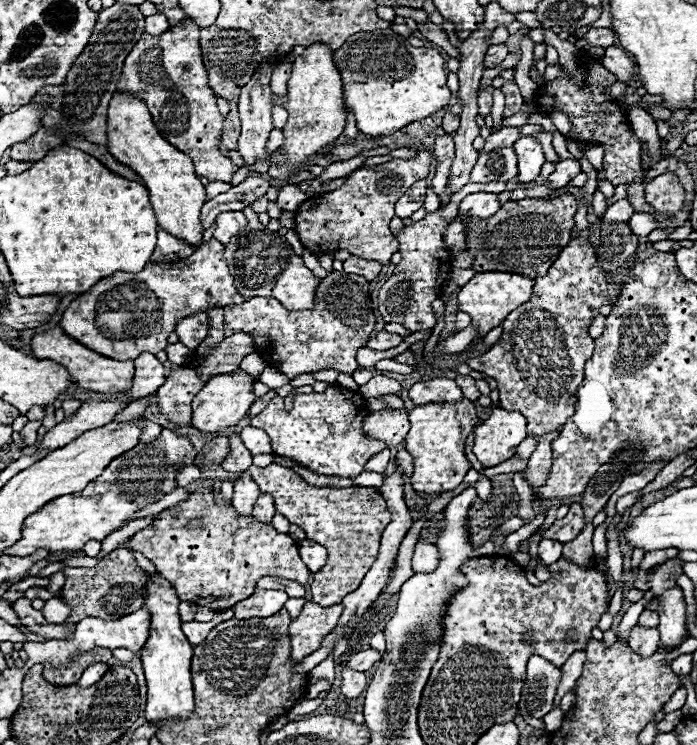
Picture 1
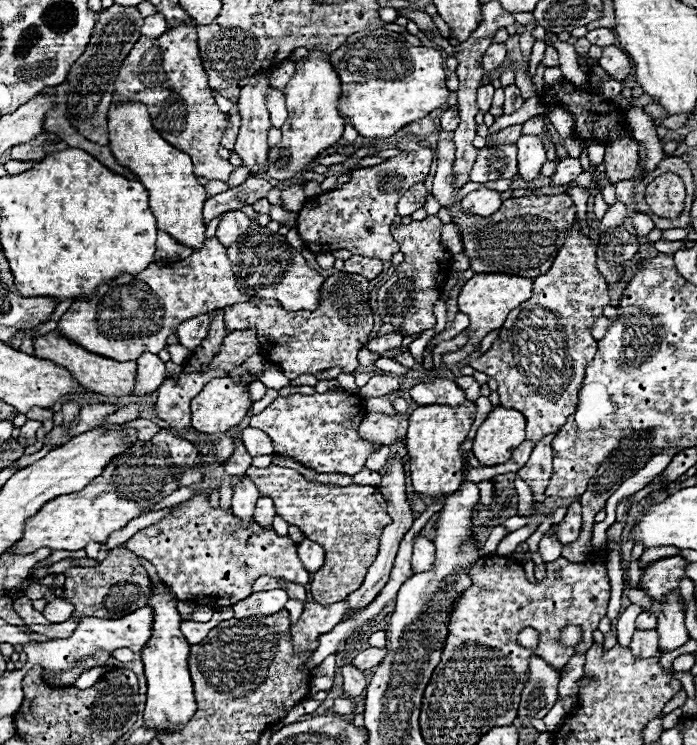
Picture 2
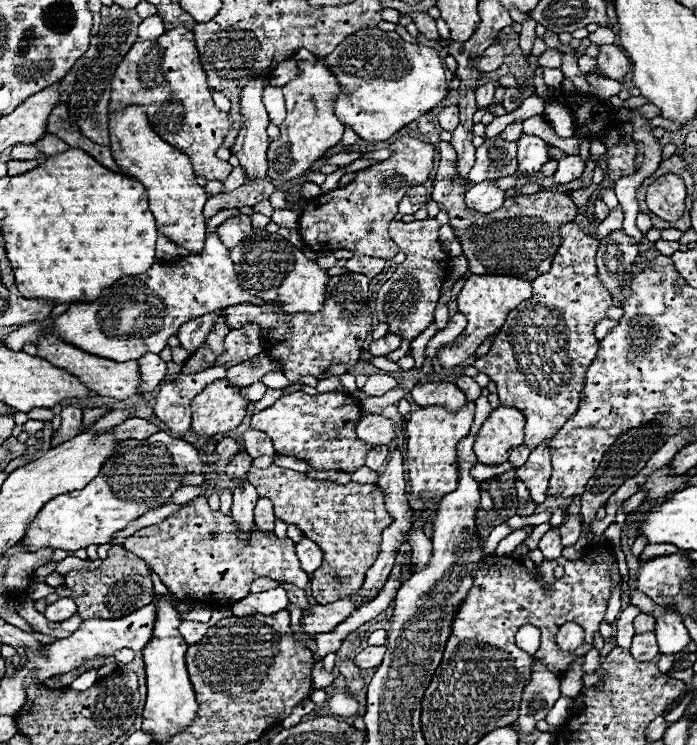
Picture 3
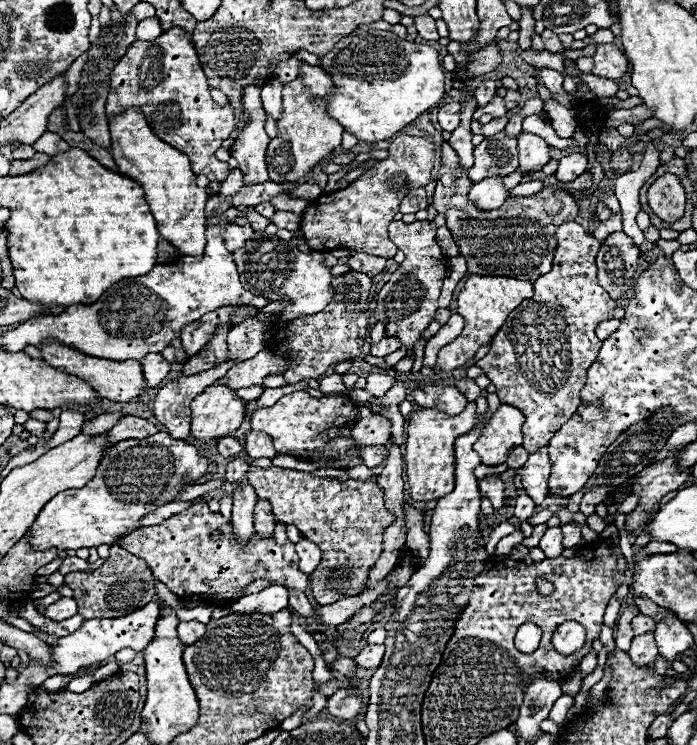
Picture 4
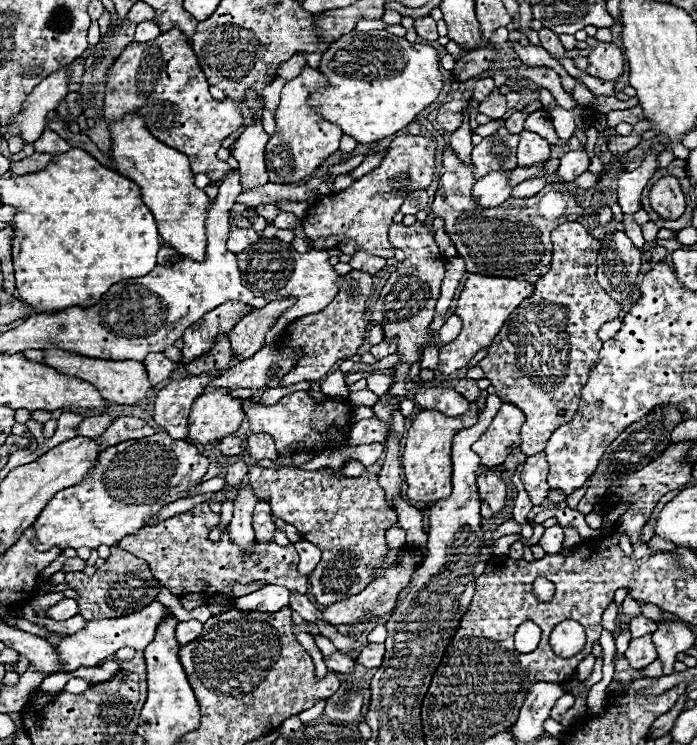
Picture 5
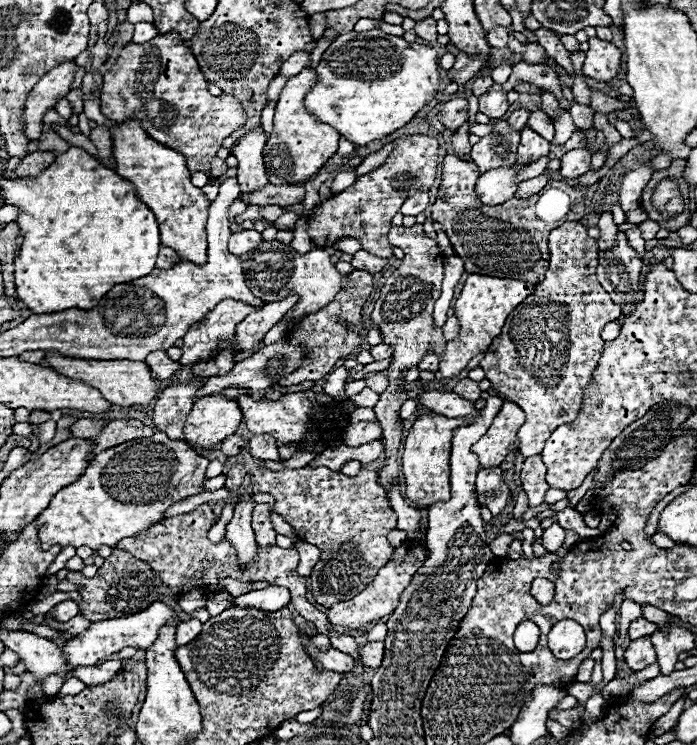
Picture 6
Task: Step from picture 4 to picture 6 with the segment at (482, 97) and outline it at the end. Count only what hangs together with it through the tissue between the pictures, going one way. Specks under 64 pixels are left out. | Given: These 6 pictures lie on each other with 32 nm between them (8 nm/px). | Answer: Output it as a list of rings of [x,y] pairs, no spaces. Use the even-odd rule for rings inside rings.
[[[480,76],[480,78],[476,78],[476,82],[474,82],[472,94],[480,98],[482,94],[486,94],[486,92],[488,92],[488,88],[490,88],[492,84],[494,84],[494,82],[492,82],[492,78],[490,78],[490,76]]]

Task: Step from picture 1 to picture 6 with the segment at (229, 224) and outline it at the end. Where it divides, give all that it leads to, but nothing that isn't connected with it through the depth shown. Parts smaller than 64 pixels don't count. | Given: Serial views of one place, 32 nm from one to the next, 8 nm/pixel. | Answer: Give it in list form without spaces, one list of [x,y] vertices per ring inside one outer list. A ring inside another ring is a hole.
[[[242,230],[242,232],[234,232],[228,240],[228,250],[236,256],[250,252],[252,248],[256,248],[262,242],[262,234],[256,230]]]

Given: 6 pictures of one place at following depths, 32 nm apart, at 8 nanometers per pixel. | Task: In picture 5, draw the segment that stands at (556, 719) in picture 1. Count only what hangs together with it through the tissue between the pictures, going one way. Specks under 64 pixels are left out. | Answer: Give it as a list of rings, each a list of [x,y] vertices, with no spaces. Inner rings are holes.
[[[564,694],[562,698],[558,698],[558,700],[556,700],[556,704],[554,704],[554,708],[552,708],[550,718],[554,718],[554,720],[558,720],[558,722],[560,722],[562,714],[564,714],[566,710],[570,710],[572,706],[574,706],[574,696],[572,696],[572,694]]]

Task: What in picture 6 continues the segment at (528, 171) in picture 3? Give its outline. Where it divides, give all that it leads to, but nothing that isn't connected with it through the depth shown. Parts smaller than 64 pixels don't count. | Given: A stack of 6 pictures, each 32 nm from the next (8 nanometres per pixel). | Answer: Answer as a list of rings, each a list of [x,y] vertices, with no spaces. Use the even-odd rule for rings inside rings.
[[[524,128],[520,132],[520,146],[518,146],[518,162],[532,164],[550,154],[550,142],[544,140],[540,134]]]

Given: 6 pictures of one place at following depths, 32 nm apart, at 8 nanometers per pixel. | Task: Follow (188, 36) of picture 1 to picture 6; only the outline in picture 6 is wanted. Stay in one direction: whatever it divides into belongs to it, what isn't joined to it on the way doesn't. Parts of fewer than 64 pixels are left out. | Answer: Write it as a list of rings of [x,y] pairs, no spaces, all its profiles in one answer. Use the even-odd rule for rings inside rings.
[[[170,32],[168,36],[156,36],[156,40],[144,44],[124,46],[112,70],[106,72],[104,76],[102,114],[114,122],[122,122],[128,118],[140,120],[144,130],[154,140],[162,142],[172,150],[182,152],[186,156],[188,168],[192,172],[204,172],[210,180],[218,180],[228,170],[228,164],[216,156],[216,152],[222,148],[224,138],[230,136],[234,130],[242,128],[246,122],[246,114],[242,110],[240,100],[236,100],[230,94],[222,94],[222,98],[216,98],[208,92],[208,82],[200,72],[200,66],[196,64],[192,50],[188,48],[188,44],[182,40],[178,32]]]

